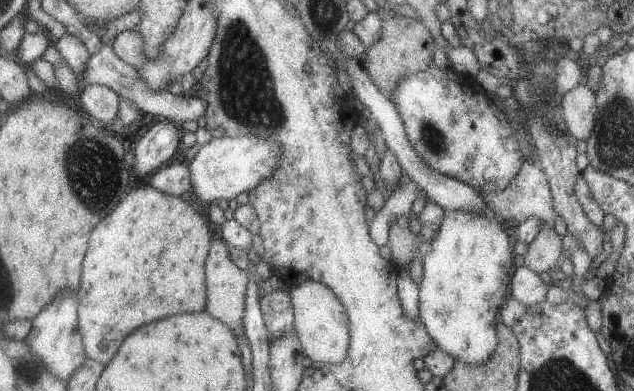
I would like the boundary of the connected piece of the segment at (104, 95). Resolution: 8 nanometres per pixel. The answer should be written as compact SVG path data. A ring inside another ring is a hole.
M95 83L83 87L80 100L82 112L108 130L122 98L112 88Z

